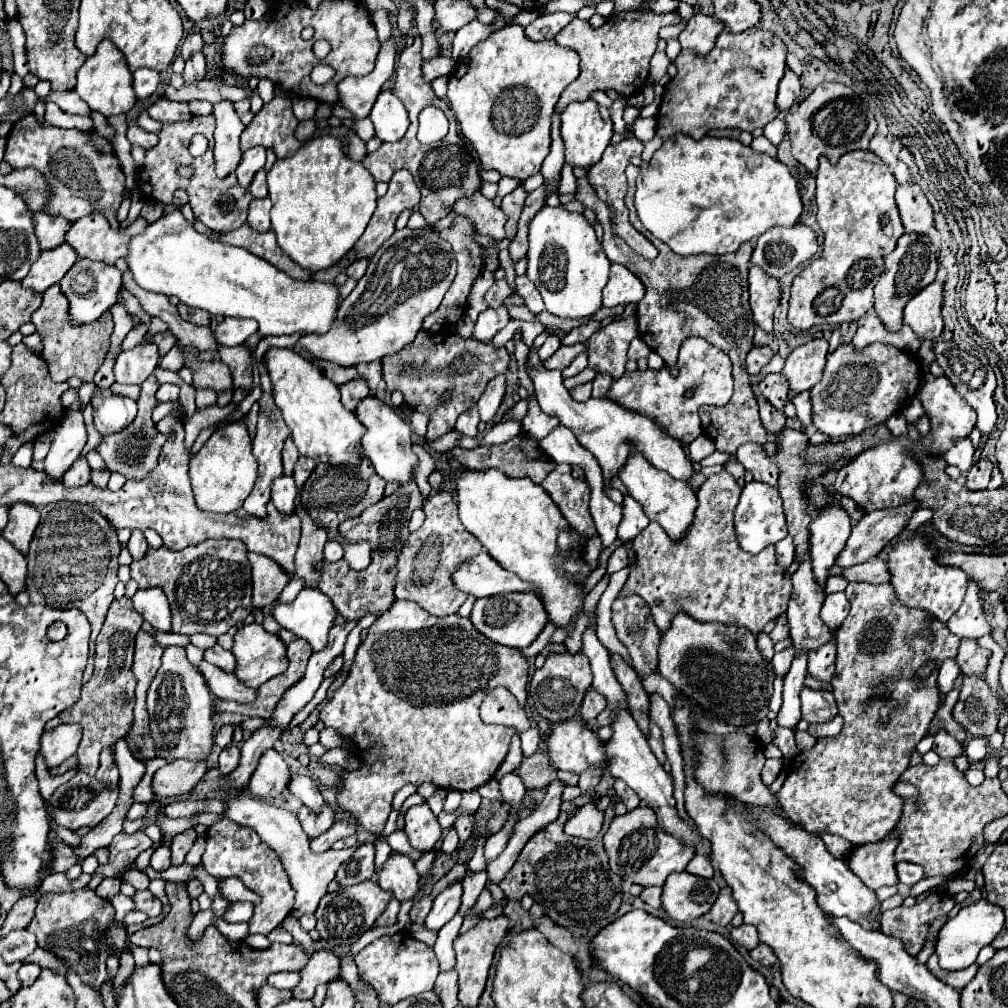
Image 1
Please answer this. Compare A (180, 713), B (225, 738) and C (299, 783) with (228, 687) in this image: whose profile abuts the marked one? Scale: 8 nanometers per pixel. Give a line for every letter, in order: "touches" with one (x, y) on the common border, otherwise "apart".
A: touches (205, 681)
B: apart
C: apart

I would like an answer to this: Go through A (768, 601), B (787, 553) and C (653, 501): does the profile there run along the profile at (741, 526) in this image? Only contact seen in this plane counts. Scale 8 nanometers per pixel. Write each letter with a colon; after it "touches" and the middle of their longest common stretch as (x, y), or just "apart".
A: touches (736, 534)
B: touches (781, 539)
C: apart

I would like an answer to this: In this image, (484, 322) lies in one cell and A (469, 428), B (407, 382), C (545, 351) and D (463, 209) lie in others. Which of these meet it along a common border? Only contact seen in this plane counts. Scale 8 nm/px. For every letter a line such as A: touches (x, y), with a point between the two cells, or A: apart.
A: apart
B: touches (480, 341)
C: apart
D: apart

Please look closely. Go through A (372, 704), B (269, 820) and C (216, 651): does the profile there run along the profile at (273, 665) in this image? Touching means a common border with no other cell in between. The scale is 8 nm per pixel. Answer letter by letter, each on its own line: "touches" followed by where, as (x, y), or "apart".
A: apart
B: apart
C: touches (235, 660)

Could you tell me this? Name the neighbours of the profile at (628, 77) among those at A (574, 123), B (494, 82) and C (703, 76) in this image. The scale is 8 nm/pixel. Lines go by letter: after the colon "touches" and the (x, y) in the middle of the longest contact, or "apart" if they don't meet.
A: touches (574, 101)
B: touches (579, 67)
C: apart

